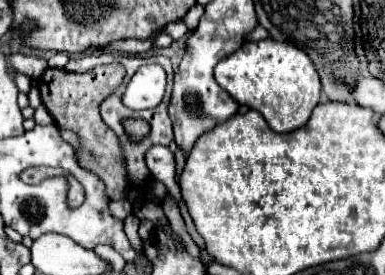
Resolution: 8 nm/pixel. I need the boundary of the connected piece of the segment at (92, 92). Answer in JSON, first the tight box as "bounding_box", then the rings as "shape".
{"bounding_box":[38,64,130,200],"shape":[[[120,64],[100,66],[86,74],[70,74],[66,70],[50,68],[38,78],[38,90],[40,90],[42,102],[52,114],[52,118],[56,118],[56,124],[80,134],[80,142],[84,142],[84,146],[88,146],[88,150],[96,154],[96,158],[84,158],[84,154],[76,154],[76,156],[84,168],[96,172],[104,180],[106,194],[110,200],[126,198],[130,190],[130,182],[128,182],[128,172],[126,172],[124,154],[122,154],[118,136],[104,124],[104,120],[100,118],[98,106],[108,94],[112,94],[112,90],[116,90],[116,86],[120,86],[122,78],[124,78],[124,66]]]}

